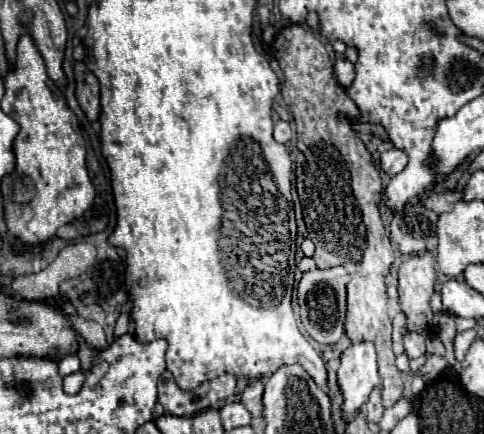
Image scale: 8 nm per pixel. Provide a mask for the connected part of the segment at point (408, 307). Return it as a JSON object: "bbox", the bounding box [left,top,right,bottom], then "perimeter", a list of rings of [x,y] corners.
{"bbox":[399,251,435,333],"perimeter":[[[425,251],[415,259],[405,259],[399,267],[399,305],[407,315],[407,329],[425,333],[433,313],[429,299],[435,291],[435,255]]]}

